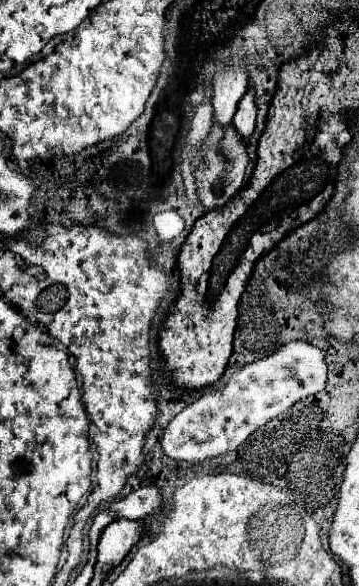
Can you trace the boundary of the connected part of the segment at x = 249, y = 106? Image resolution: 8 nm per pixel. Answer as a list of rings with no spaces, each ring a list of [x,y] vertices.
[[[248,89],[244,99],[238,103],[238,111],[234,115],[232,125],[236,127],[236,133],[242,137],[244,143],[250,141],[250,135],[254,131],[254,121],[256,121],[256,105],[254,105],[254,91]]]

